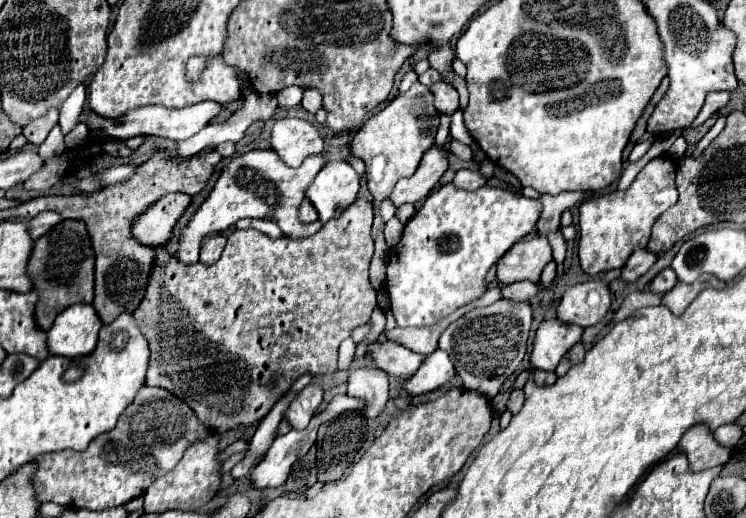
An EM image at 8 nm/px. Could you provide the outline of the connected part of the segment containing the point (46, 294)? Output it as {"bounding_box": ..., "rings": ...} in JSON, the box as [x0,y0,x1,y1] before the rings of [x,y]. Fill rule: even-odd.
{"bounding_box":[28,220,94,330],"rings":[[[64,220],[58,228],[38,238],[28,262],[28,274],[34,280],[34,290],[40,292],[40,300],[36,304],[36,322],[42,330],[48,330],[54,324],[54,318],[70,304],[74,302],[90,304],[94,298],[94,252],[86,232],[86,224]],[[90,274],[92,274],[92,288],[90,288]]]}

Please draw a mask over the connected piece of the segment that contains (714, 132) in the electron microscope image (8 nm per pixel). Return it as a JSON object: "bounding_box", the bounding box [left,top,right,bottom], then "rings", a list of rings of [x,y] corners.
{"bounding_box":[692,116,726,158],"rings":[[[720,116],[720,118],[716,120],[716,124],[710,128],[710,132],[708,132],[708,134],[706,134],[698,144],[696,144],[696,148],[694,148],[694,152],[692,152],[692,154],[694,154],[694,158],[700,158],[700,154],[704,152],[704,148],[706,148],[706,146],[708,146],[708,144],[710,144],[710,142],[712,142],[720,132],[722,132],[724,122],[726,122],[726,118],[724,118],[724,116]]]}

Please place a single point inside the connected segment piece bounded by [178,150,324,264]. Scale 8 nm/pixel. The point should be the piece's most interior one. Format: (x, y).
(258, 184)

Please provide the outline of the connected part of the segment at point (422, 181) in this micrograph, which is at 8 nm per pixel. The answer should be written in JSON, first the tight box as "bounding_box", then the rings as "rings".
{"bounding_box":[390,146,448,206],"rings":[[[432,146],[424,154],[424,158],[422,158],[418,170],[414,172],[414,176],[402,178],[394,186],[394,192],[392,192],[390,200],[396,206],[402,206],[404,202],[414,204],[414,202],[426,198],[446,170],[448,170],[448,150]]]}

